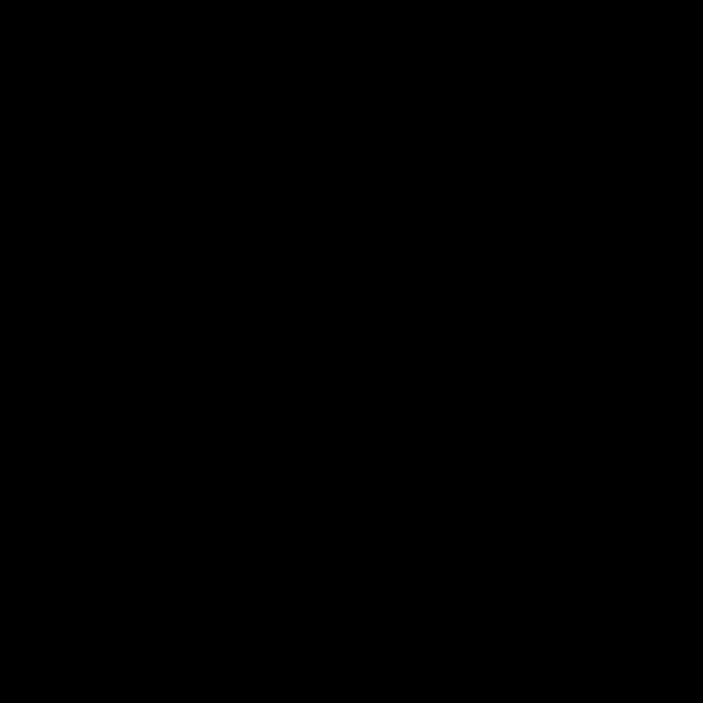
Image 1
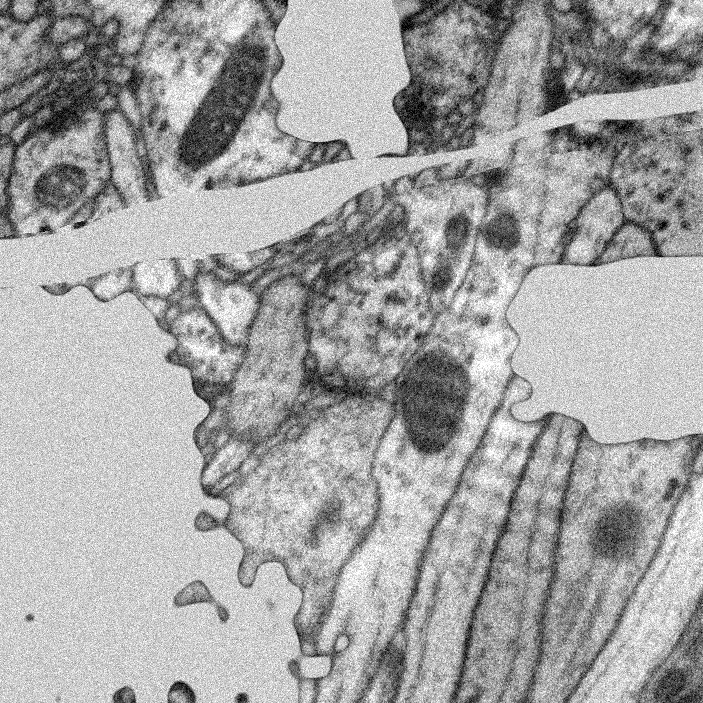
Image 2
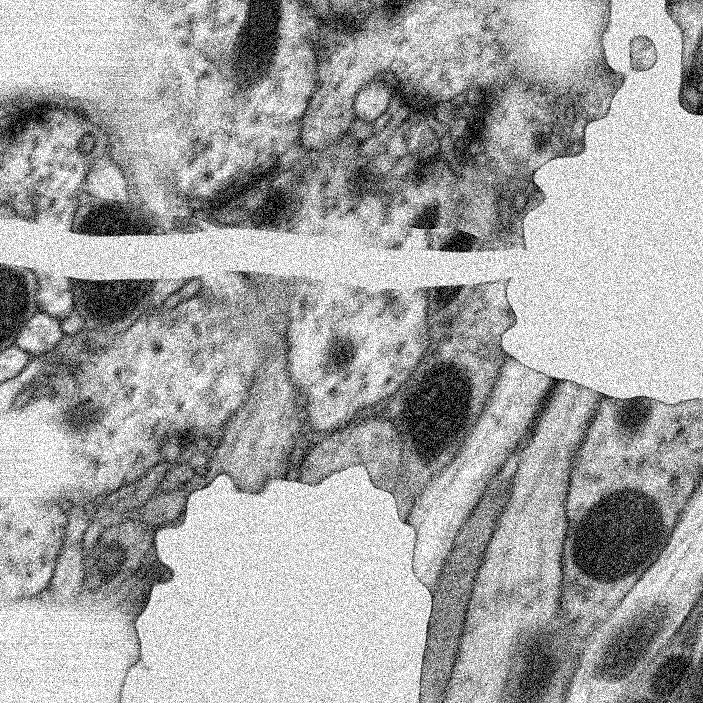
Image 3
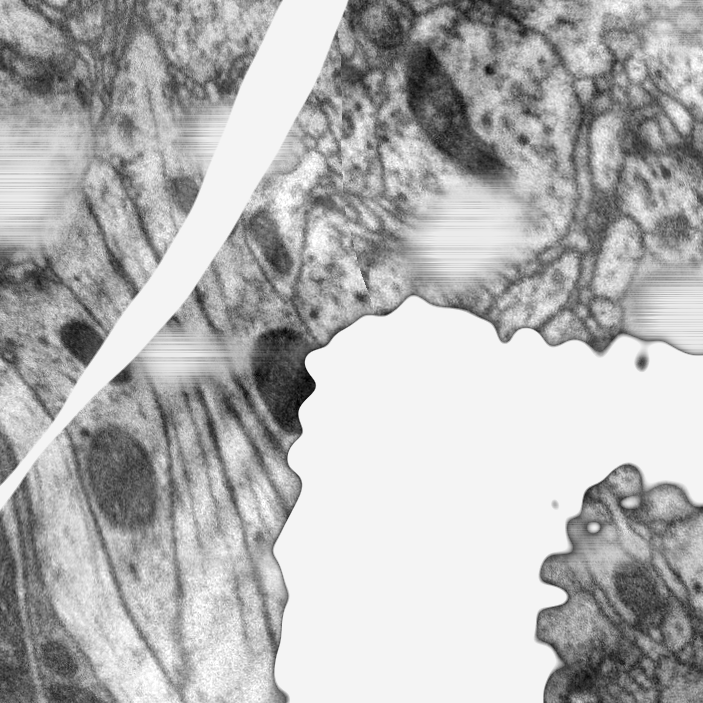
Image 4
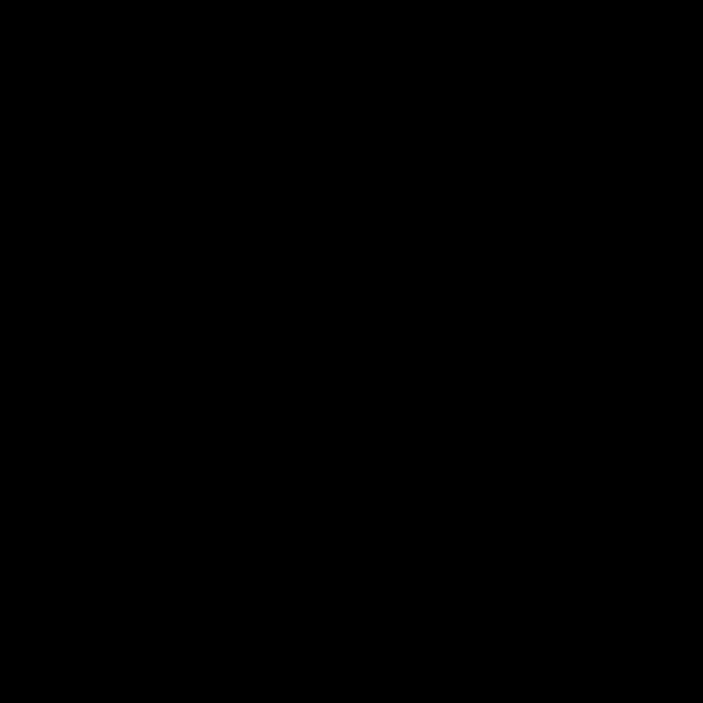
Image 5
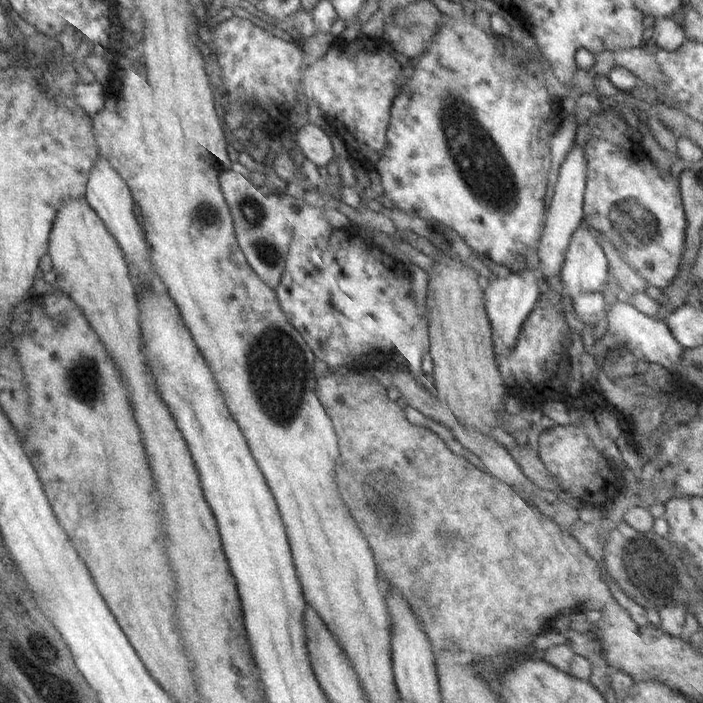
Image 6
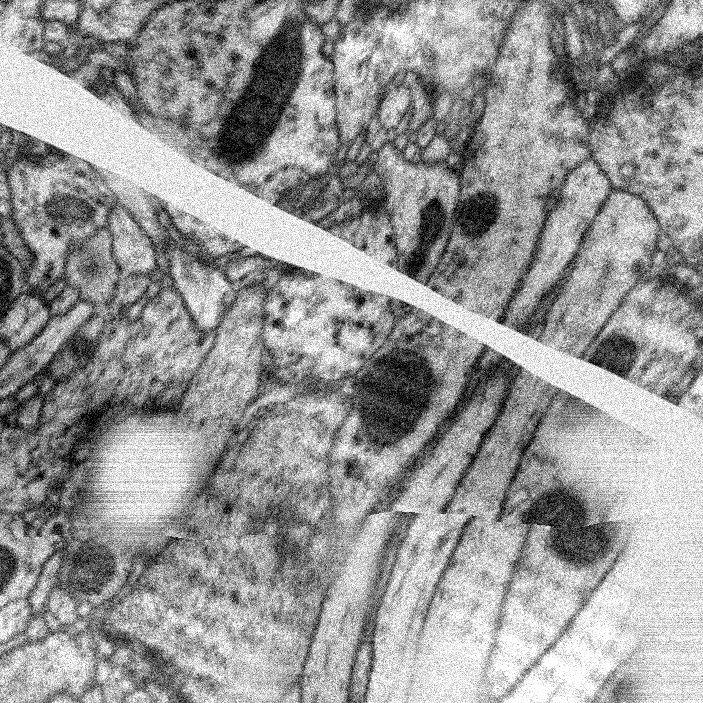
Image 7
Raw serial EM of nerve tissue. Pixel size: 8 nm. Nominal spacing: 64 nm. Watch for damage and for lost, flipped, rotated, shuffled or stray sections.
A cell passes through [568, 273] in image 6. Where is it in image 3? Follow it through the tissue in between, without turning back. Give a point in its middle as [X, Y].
[106, 184]

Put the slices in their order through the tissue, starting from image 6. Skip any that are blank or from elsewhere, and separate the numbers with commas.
6, 2, 7, 4, 3

